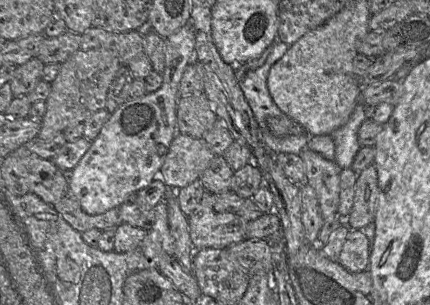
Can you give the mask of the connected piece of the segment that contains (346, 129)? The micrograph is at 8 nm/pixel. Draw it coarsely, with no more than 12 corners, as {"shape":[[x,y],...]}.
{"shape":[[358,102],[349,120],[331,133],[334,161],[351,168],[359,151],[358,130],[366,119]]}

